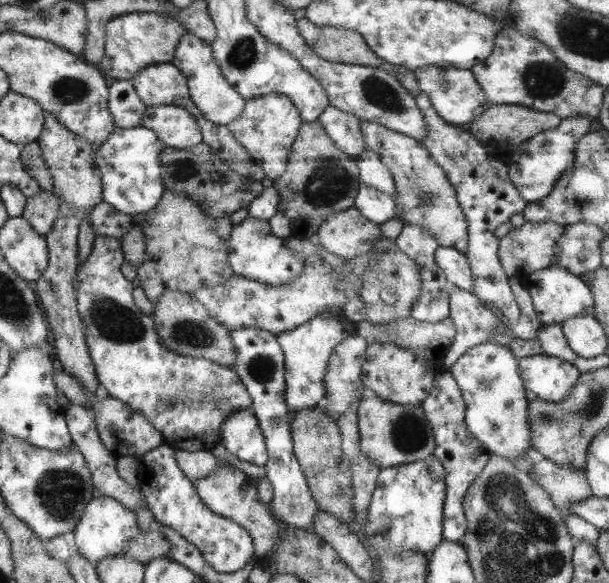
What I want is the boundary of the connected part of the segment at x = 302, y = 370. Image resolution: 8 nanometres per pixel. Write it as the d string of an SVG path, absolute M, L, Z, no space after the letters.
M317 314L305 324L276 335L285 358L287 376L285 401L288 410L296 414L300 410L324 403L325 392L327 392L325 391L325 372L327 372L329 357L333 354L333 347L353 333L356 333L356 323L346 316L323 318Z

